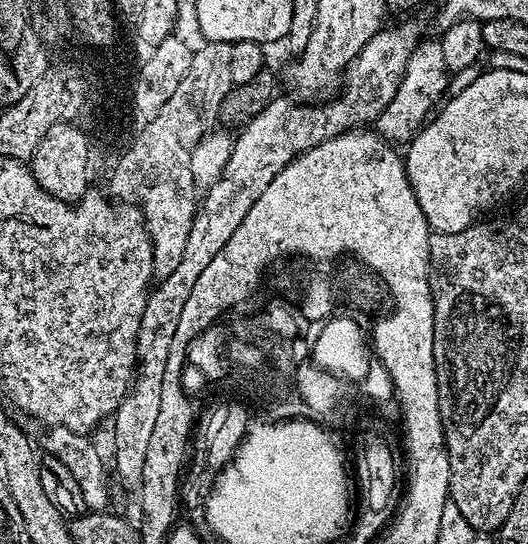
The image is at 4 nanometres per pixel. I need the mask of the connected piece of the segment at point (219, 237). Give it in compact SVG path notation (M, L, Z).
M414 18L403 19L406 20L403 24L394 24L391 28L379 28L368 46L360 50L360 54L346 69L342 93L335 100L295 102L293 99L275 98L239 131L242 133L233 141L230 157L220 178L205 189L206 197L203 200L201 197L197 205L192 230L188 234L188 246L184 246L179 265L172 270L172 274L161 277L146 297L144 314L140 318L140 334L136 338L138 367L134 382L130 385L130 393L122 399L112 417L112 470L118 474L118 480L124 487L134 490L142 487L144 458L148 455L148 442L160 414L160 389L164 382L164 369L168 367L168 354L172 350L172 334L176 334L176 325L180 323L180 313L184 311L184 302L188 302L188 294L192 294L192 286L196 286L208 262L212 262L228 238L232 238L236 226L240 226L244 220L244 214L252 210L252 202L264 194L268 182L272 182L272 178L276 178L276 174L288 162L292 162L300 153L320 146L320 142L328 142L340 134L373 125L377 121L384 106L392 102L400 86L402 71L408 66L408 58L412 58L412 50L416 50L424 36L421 26L410 19Z

